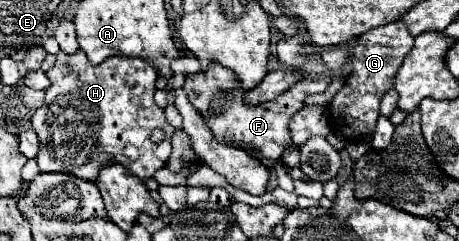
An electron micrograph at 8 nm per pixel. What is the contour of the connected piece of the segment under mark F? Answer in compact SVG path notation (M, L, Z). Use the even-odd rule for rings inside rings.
M211 63L207 71L199 71L195 75L187 75L183 91L187 93L191 105L201 113L207 127L211 129L213 137L223 145L233 145L241 149L257 151L265 159L279 161L283 151L291 147L291 131L289 123L297 111L305 107L305 99L315 93L323 93L331 83L331 77L321 79L303 79L301 83L295 83L291 89L281 93L279 97L261 103L261 105L249 105L245 101L245 89L239 85L235 71L227 69L219 63Z

